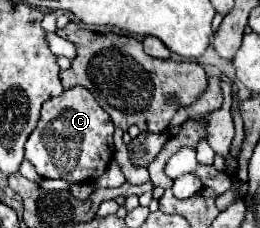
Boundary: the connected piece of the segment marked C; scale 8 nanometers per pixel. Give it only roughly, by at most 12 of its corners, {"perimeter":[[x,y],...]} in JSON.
{"perimeter":[[75,86],[25,144],[43,178],[91,182],[113,158],[109,114]]}

